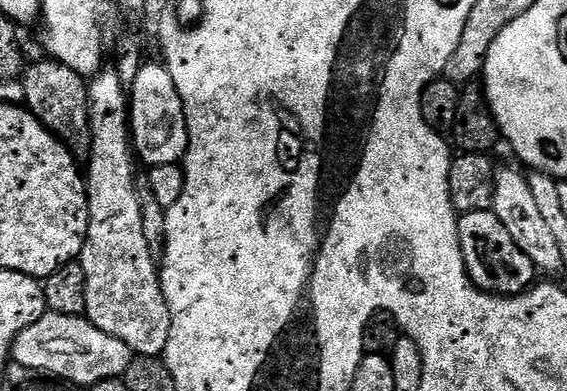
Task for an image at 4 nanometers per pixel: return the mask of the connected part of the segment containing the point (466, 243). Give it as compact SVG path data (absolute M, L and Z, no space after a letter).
M478 209L464 213L458 218L457 224L463 263L475 286L497 297L513 297L531 288L537 276L535 264L519 250L517 243L513 243L513 235L505 231L505 223L497 219L495 212Z

